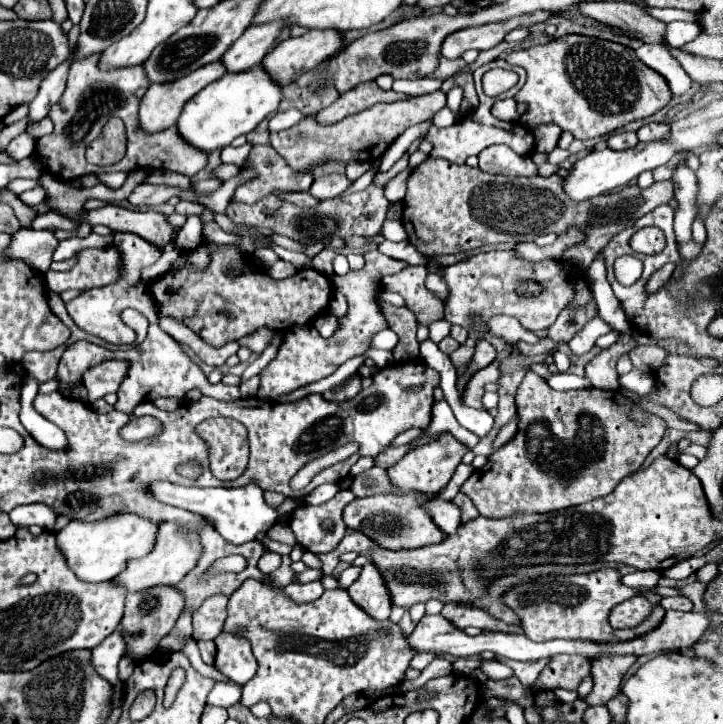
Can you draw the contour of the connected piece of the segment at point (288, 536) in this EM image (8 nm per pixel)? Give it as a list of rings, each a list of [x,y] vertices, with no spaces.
[[[276,524],[276,528],[272,528],[272,532],[268,532],[270,538],[274,540],[280,540],[280,542],[286,542],[286,544],[296,544],[296,536],[292,532],[292,528],[288,524]]]

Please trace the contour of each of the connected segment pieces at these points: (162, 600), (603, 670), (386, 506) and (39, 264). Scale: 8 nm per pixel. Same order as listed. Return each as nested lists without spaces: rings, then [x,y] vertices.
[[[170,586],[164,588],[150,588],[150,592],[138,592],[126,596],[124,616],[120,620],[120,628],[124,630],[124,642],[126,642],[126,658],[140,660],[146,656],[152,656],[156,652],[160,640],[174,628],[180,612],[184,606],[184,596],[176,592]]]
[[[596,656],[590,660],[590,674],[594,678],[594,688],[586,702],[590,706],[606,704],[620,692],[620,682],[626,670],[636,662],[636,656]]]
[[[444,432],[434,442],[428,442],[408,452],[398,464],[388,468],[390,484],[396,486],[400,494],[390,492],[390,494],[376,494],[370,498],[356,498],[344,508],[346,526],[352,530],[360,530],[374,544],[386,550],[412,550],[430,544],[440,544],[440,540],[444,540],[444,532],[440,532],[440,526],[432,520],[424,504],[430,502],[430,496],[438,496],[438,492],[450,482],[456,466],[460,464],[466,452],[468,446],[464,446],[450,432]]]
[[[22,228],[18,234],[12,236],[8,256],[24,258],[24,262],[32,264],[32,268],[46,272],[56,246],[58,246],[58,238],[52,230]]]

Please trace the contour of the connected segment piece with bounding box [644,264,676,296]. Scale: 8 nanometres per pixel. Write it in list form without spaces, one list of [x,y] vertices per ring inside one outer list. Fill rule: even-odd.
[[[664,264],[664,266],[654,274],[654,276],[650,276],[650,280],[648,280],[648,282],[646,282],[646,286],[644,286],[646,294],[650,296],[650,294],[658,292],[658,290],[666,284],[666,280],[672,276],[674,268],[676,268],[676,264]]]

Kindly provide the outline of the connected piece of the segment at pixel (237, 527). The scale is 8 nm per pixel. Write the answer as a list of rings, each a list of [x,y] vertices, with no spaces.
[[[156,482],[152,484],[152,494],[156,496],[156,500],[164,504],[172,504],[178,508],[186,508],[190,512],[204,514],[208,520],[214,522],[216,530],[232,544],[250,542],[260,532],[268,532],[278,522],[276,508],[266,504],[264,494],[260,488],[256,488],[256,484],[248,484],[244,488],[220,490],[220,488],[186,488],[170,482]]]

